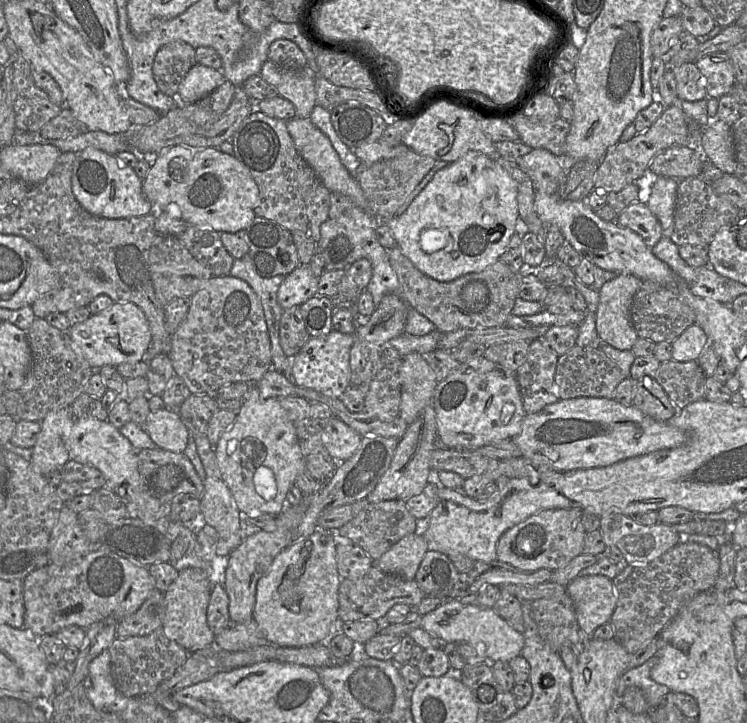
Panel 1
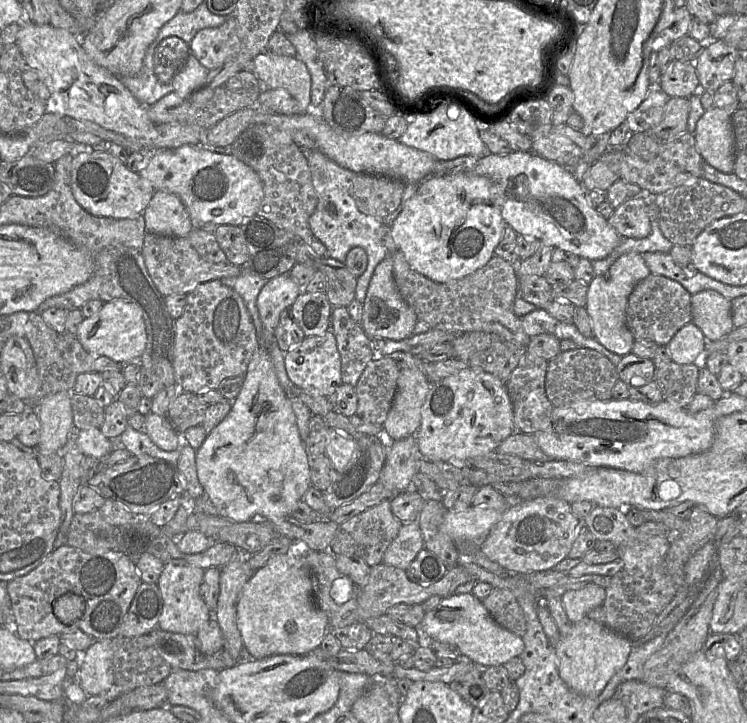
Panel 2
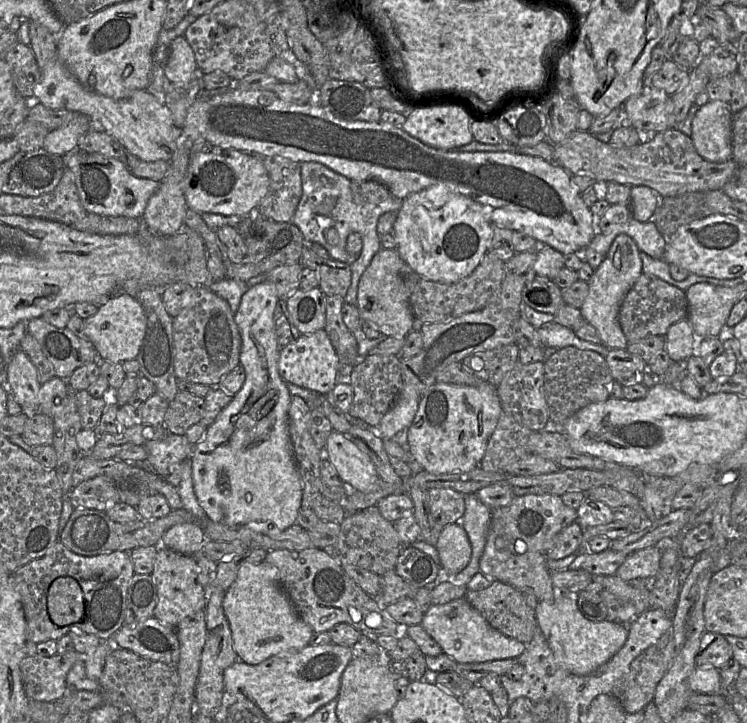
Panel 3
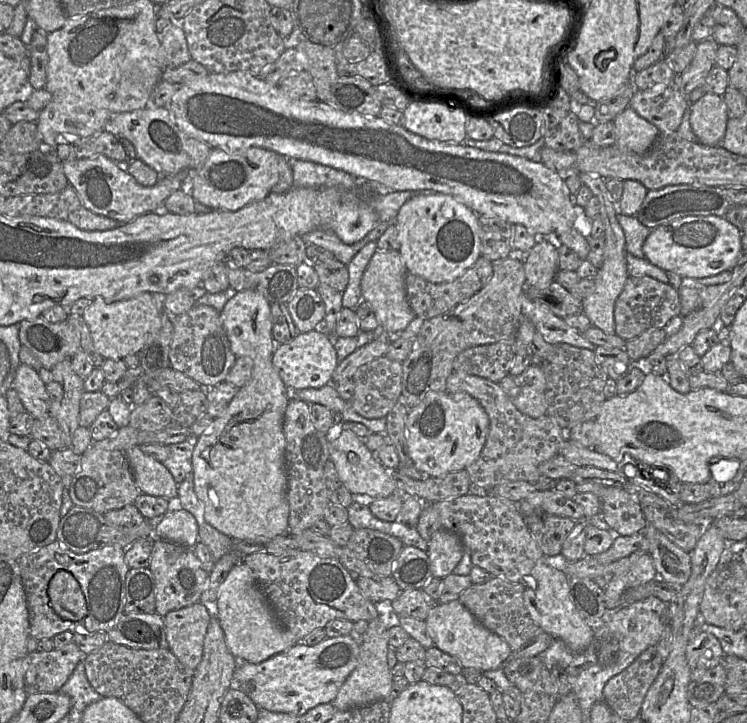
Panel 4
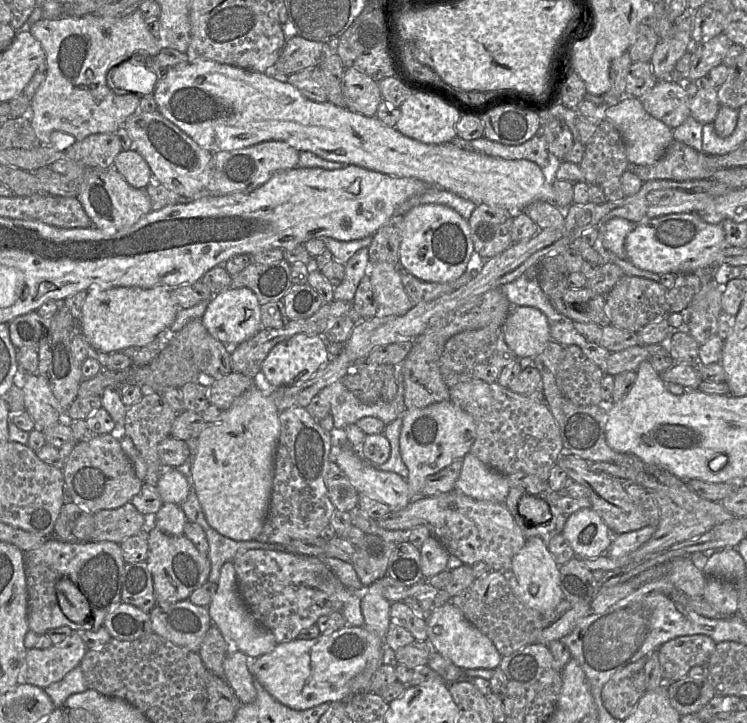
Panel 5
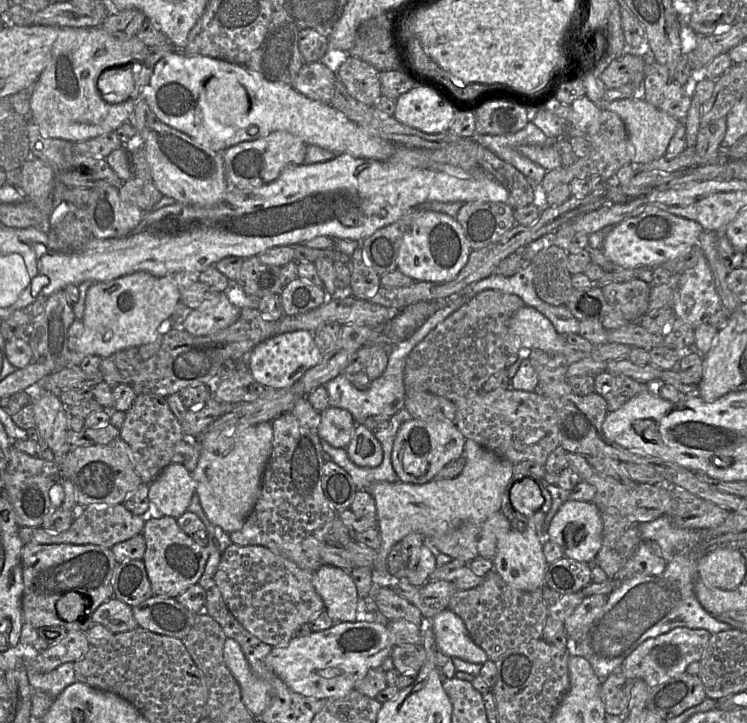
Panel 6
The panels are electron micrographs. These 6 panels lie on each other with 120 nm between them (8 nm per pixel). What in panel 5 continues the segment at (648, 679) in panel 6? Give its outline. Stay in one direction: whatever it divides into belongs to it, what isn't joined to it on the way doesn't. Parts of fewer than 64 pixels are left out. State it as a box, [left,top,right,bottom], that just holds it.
[658,634,716,682]

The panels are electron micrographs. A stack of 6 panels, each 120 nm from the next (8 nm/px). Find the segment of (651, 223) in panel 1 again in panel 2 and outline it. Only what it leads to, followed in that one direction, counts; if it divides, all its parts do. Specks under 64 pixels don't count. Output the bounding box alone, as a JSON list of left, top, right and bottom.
[607,197,651,238]

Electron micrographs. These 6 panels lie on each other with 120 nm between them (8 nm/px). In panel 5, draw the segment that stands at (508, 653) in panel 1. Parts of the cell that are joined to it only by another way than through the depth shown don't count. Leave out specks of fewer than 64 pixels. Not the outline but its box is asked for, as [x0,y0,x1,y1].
[426,601,502,669]

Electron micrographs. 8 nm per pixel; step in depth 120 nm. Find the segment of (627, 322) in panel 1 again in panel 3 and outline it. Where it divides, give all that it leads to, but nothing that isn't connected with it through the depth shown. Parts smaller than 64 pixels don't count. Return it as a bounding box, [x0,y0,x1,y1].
[580,233,642,349]

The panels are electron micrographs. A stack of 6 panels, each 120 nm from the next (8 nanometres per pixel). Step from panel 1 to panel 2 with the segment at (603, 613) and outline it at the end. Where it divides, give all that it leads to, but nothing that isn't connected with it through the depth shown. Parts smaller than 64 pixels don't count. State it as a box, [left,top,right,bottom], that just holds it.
[561,585,605,623]

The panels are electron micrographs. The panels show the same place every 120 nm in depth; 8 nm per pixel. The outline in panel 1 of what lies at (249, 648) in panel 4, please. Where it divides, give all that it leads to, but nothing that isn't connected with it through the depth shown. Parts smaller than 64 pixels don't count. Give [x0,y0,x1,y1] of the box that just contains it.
[253,528,342,647]

